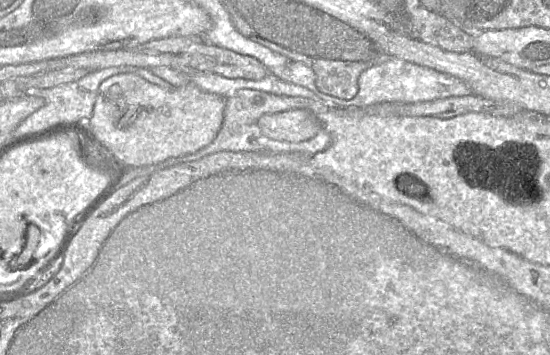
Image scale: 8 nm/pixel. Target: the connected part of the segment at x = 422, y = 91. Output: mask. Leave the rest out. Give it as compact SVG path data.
M395 59L363 71L358 79L358 92L352 99L335 97L334 100L343 100L348 103L348 107L344 108L360 108L384 102L428 102L470 94L472 92L466 83L456 77L405 60Z

